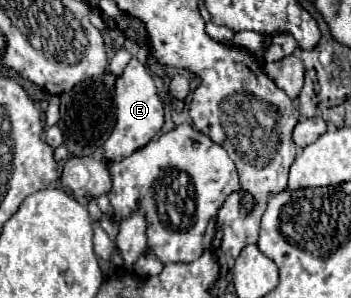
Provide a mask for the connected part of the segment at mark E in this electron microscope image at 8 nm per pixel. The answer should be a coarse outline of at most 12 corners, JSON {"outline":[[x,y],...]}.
{"outline":[[136,57],[116,81],[116,127],[104,143],[118,163],[150,143],[164,105]]}

